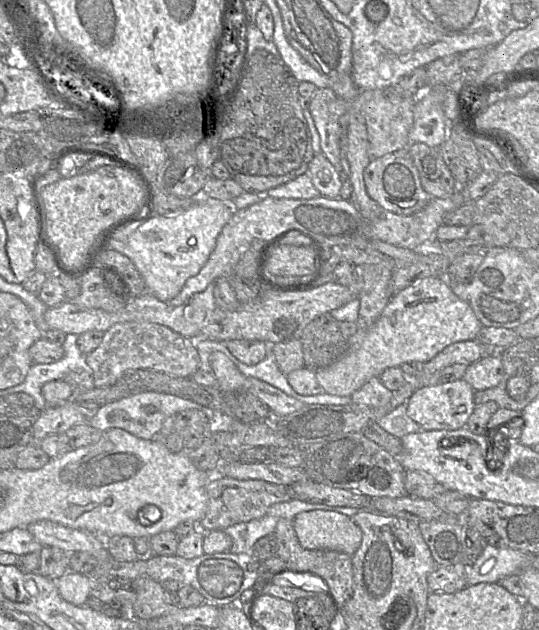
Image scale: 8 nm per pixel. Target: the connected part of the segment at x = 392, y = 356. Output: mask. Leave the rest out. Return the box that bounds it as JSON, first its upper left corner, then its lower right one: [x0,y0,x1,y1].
[316,277,482,396]

